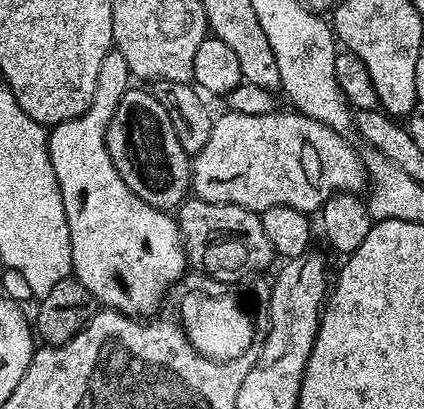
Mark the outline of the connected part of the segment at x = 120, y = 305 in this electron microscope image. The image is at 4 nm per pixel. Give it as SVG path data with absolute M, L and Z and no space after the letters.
M111 48L100 63L96 92L90 107L80 116L61 122L49 131L50 159L52 172L56 172L60 196L64 200L64 216L68 216L73 277L78 278L80 284L92 292L95 303L105 309L119 310L131 316L154 316L170 285L180 281L182 273L188 270L188 255L182 244L182 235L178 233L177 221L167 211L157 210L140 200L140 196L136 196L132 188L120 180L120 172L116 172L106 151L106 129L131 82L128 60L124 60L118 50Z

